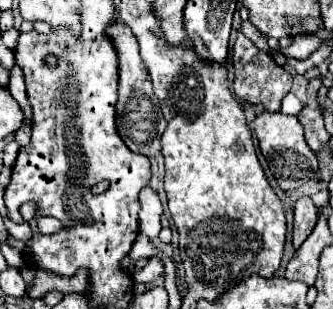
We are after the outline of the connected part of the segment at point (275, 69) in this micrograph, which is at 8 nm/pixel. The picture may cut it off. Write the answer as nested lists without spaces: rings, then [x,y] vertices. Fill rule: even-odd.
[[[239,33],[237,41],[233,45],[233,67],[235,67],[233,89],[235,89],[237,99],[241,99],[243,103],[249,103],[249,105],[263,105],[265,111],[281,109],[281,99],[289,93],[293,79],[267,53],[259,51],[243,33]]]

